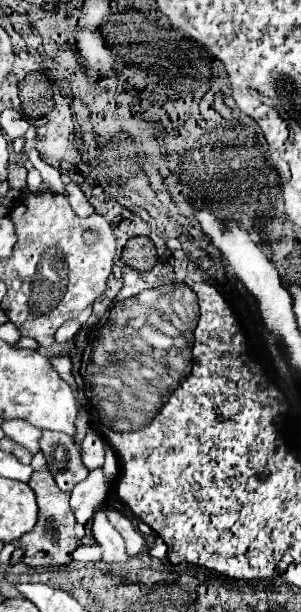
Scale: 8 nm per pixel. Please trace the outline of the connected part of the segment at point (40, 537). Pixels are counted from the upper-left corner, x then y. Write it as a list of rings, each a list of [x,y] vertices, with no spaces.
[[[48,470],[44,472],[34,472],[28,486],[34,490],[36,494],[36,502],[38,502],[38,522],[36,526],[26,532],[18,542],[20,548],[24,548],[24,562],[32,568],[40,568],[40,566],[64,566],[72,562],[72,552],[78,548],[80,540],[76,536],[76,518],[68,506],[68,496],[66,492],[62,492],[54,478],[50,476]]]

